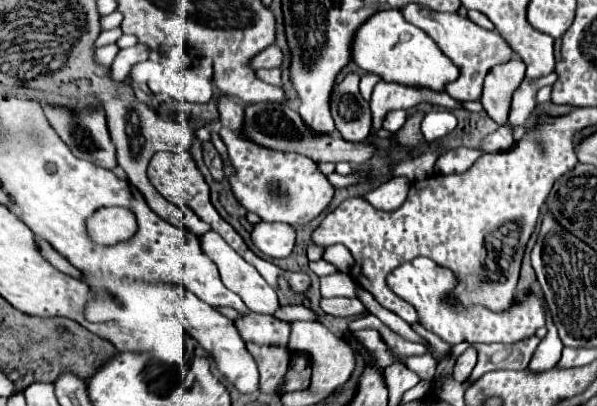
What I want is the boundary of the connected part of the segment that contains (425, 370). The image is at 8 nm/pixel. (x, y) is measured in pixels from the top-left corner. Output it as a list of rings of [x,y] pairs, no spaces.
[[[422,354],[422,356],[410,356],[401,359],[412,371],[416,372],[422,380],[432,380],[434,378],[434,370],[436,370],[436,360],[432,358],[432,354]]]

